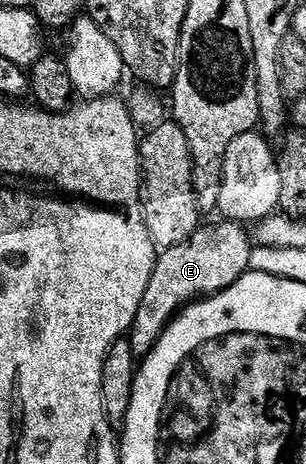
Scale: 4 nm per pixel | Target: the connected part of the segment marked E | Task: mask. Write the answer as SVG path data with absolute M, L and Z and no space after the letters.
M220 220L217 223L217 226L201 225L188 237L188 241L159 251L150 284L146 284L142 304L138 304L132 329L126 335L133 354L149 354L163 336L168 323L183 307L230 288L243 274L249 273L254 245L249 231L238 222Z

